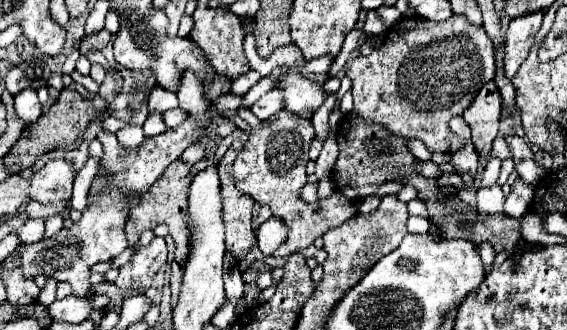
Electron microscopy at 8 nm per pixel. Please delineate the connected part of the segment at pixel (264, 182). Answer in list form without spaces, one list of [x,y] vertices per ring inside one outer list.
[[[278,112],[278,120],[264,128],[252,130],[252,136],[248,138],[248,144],[244,152],[236,158],[236,164],[232,166],[234,184],[252,196],[260,206],[270,206],[274,218],[284,220],[288,228],[288,236],[284,244],[272,254],[274,258],[286,258],[296,252],[302,252],[304,248],[312,246],[318,236],[324,232],[344,224],[352,216],[358,214],[358,206],[352,204],[342,192],[335,191],[326,200],[318,202],[304,202],[300,200],[300,192],[306,184],[306,164],[308,164],[308,148],[314,140],[314,128],[308,120],[296,118],[292,112]]]

